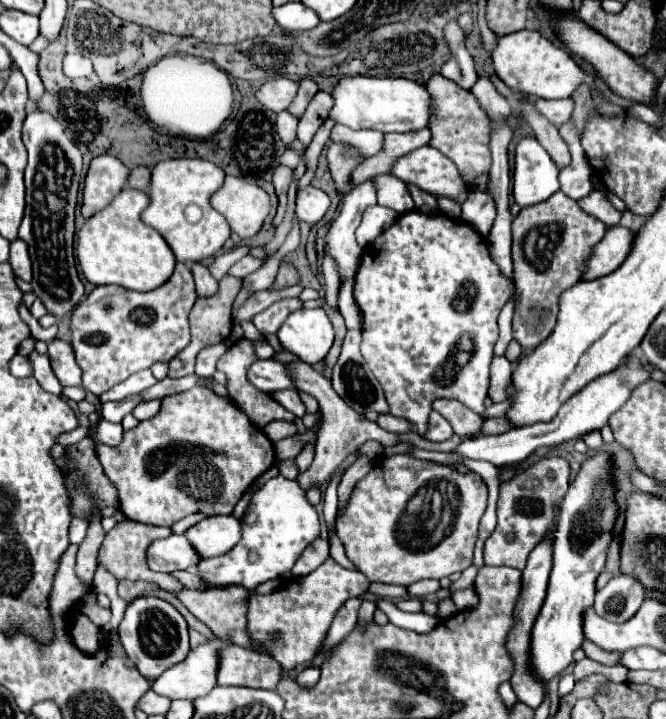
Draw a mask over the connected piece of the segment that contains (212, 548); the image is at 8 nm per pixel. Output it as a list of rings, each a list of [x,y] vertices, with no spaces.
[[[210,516],[184,532],[186,540],[203,558],[225,554],[240,540],[240,520],[234,516]]]

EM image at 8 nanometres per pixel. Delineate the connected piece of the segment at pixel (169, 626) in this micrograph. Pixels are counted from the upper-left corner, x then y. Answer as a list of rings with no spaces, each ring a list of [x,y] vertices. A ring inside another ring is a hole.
[[[140,596],[128,604],[124,620],[118,626],[118,636],[128,658],[136,664],[138,672],[148,680],[158,678],[164,670],[182,662],[190,652],[186,620],[172,604],[156,596]]]

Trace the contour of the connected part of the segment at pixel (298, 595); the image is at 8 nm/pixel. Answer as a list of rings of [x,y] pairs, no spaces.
[[[328,558],[308,576],[282,582],[282,586],[272,594],[252,594],[248,606],[248,632],[258,644],[268,646],[270,654],[286,670],[294,670],[318,654],[338,608],[346,600],[366,592],[368,586],[370,582],[362,572],[346,570]]]

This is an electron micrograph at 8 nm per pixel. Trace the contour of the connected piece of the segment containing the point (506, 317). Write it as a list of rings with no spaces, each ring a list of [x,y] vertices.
[[[510,296],[510,300],[504,304],[502,312],[500,312],[500,318],[498,318],[498,324],[500,324],[500,338],[494,346],[494,354],[504,354],[508,342],[512,340],[512,314],[514,314],[514,296]]]

